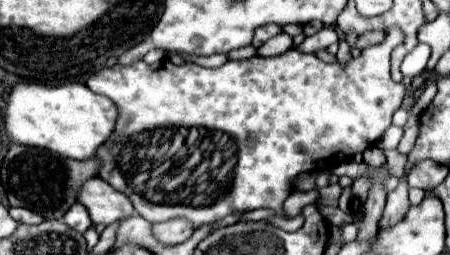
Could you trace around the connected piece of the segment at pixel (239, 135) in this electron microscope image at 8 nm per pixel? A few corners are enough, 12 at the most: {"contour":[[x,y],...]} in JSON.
{"contour":[[387,44],[101,68],[149,222],[279,210],[376,145]]}

